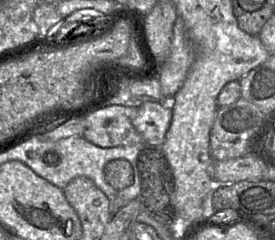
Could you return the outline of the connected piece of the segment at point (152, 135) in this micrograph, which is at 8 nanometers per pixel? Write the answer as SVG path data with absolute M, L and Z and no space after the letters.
M146 102L138 107L133 125L148 146L161 148L171 119L170 102Z

